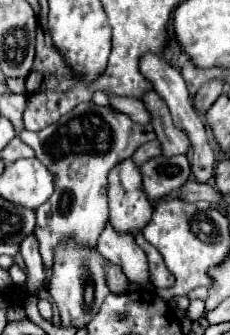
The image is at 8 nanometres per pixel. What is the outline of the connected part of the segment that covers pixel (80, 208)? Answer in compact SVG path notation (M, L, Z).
M90 101L76 105L70 113L62 115L56 123L38 133L22 131L20 139L34 149L36 159L40 159L54 175L54 193L36 209L34 229L40 241L46 275L50 277L54 247L60 241L72 235L74 239L80 239L80 243L96 245L104 223L108 221L108 171L120 159L132 157L142 143L156 139L156 133L150 125L138 125L114 107L100 107Z

